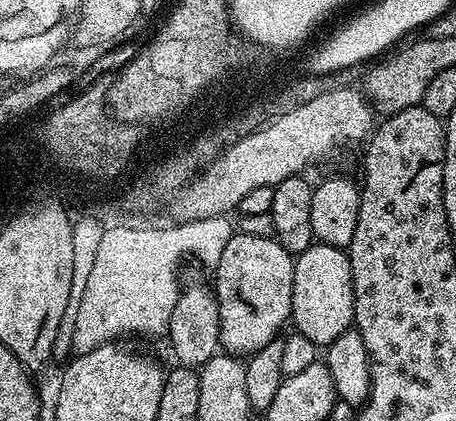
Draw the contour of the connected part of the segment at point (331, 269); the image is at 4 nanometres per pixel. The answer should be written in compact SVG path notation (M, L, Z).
M313 243L309 249L302 251L294 261L292 266L294 271L294 287L292 288L292 315L291 324L295 332L306 335L310 343L317 347L327 347L342 335L342 331L353 328L354 325L354 287L352 286L352 268L350 259L345 250L338 247L330 247Z

